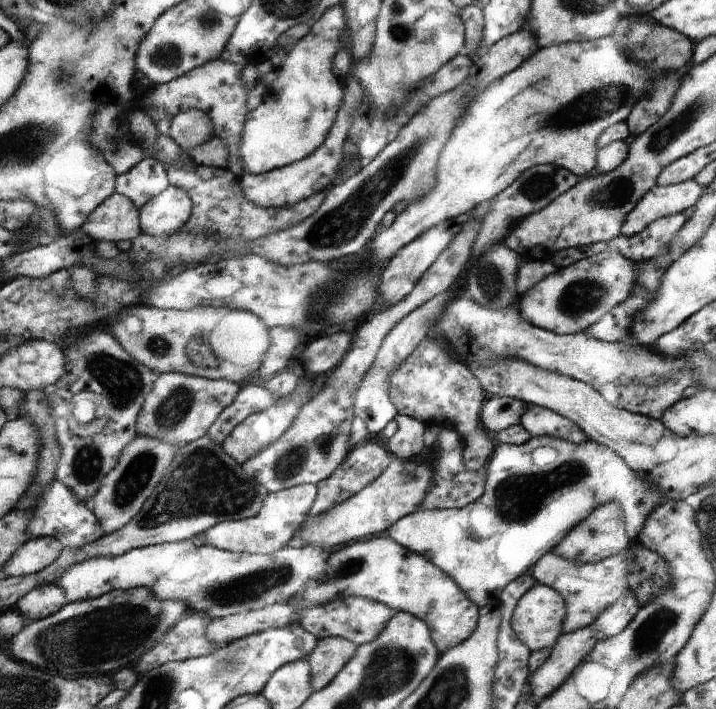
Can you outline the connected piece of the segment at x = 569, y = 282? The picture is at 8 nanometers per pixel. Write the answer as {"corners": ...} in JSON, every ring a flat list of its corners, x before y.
{"corners":[[604,250,545,276,520,296,522,300,518,299,517,307,522,318,542,330,557,335,584,333,604,314,622,306,634,294,634,288,639,287,640,265,619,252]]}

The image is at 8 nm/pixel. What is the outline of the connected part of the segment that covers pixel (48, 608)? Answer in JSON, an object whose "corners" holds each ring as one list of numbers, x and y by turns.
{"corners":[[45,584,25,596,19,602,18,608,31,621,37,621,60,612,68,603,70,603,70,600,66,598,66,592,62,590,60,584]]}

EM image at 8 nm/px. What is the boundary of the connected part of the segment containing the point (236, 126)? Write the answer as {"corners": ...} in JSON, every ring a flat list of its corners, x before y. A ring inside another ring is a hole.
{"corners":[[216,59,205,62,204,65,192,69,189,73,175,78,164,85,149,86,154,106,160,108,164,114,170,114,172,119,175,114,188,109,198,109,205,112,212,120,214,136,220,138,226,144,226,150,230,154,230,162,227,168,239,178,244,174,242,160,240,160,240,142,245,130,245,122,248,120,248,93,249,88,242,82,242,68,239,64]]}

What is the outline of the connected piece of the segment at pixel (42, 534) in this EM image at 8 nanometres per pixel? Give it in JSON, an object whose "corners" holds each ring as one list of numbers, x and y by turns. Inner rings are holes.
{"corners":[[60,479,54,480,50,488,46,488,40,496,34,522,30,524,30,541,36,538,58,538,63,548,78,548,98,540,104,532,96,517,92,514,89,503,84,503,74,496,74,492,62,484]]}

